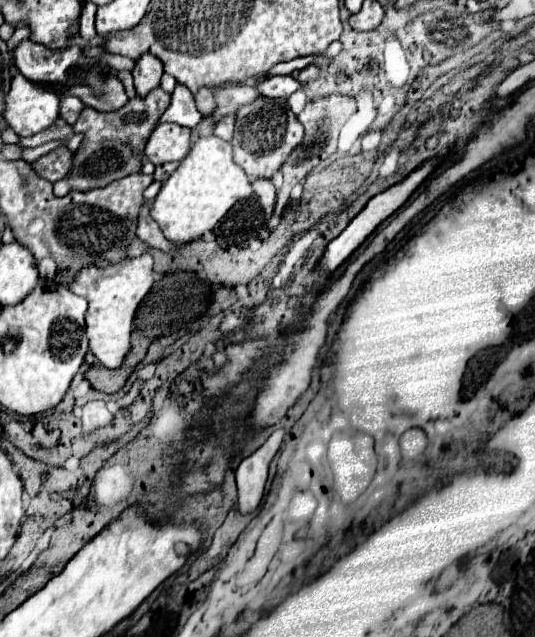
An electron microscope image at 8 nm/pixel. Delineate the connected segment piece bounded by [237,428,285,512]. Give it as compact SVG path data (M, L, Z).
M275 430L265 444L255 450L249 458L245 458L239 468L237 468L237 490L239 490L239 510L241 512L251 512L259 506L263 498L263 488L267 480L267 470L277 454L277 450L283 444L285 430Z

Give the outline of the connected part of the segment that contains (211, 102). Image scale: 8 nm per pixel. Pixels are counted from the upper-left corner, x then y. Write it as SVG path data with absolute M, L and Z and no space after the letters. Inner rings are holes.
M201 88L201 90L195 94L195 104L197 104L197 110L199 110L203 116L209 116L209 114L215 110L215 98L213 98L211 88Z

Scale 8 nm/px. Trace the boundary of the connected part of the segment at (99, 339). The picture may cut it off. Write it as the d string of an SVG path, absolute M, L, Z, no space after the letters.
M141 254L139 258L131 258L119 262L119 266L87 266L77 276L75 282L69 282L67 288L77 294L85 296L89 302L87 316L85 316L85 330L89 338L89 350L105 368L121 366L125 354L131 348L131 326L135 318L135 310L139 302L147 296L153 286L153 258L149 254Z

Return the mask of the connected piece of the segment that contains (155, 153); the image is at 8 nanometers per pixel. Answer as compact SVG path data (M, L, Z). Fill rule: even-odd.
M171 122L159 124L145 144L147 160L153 162L155 166L183 160L191 150L189 136L191 136L191 130L185 126L171 124Z

